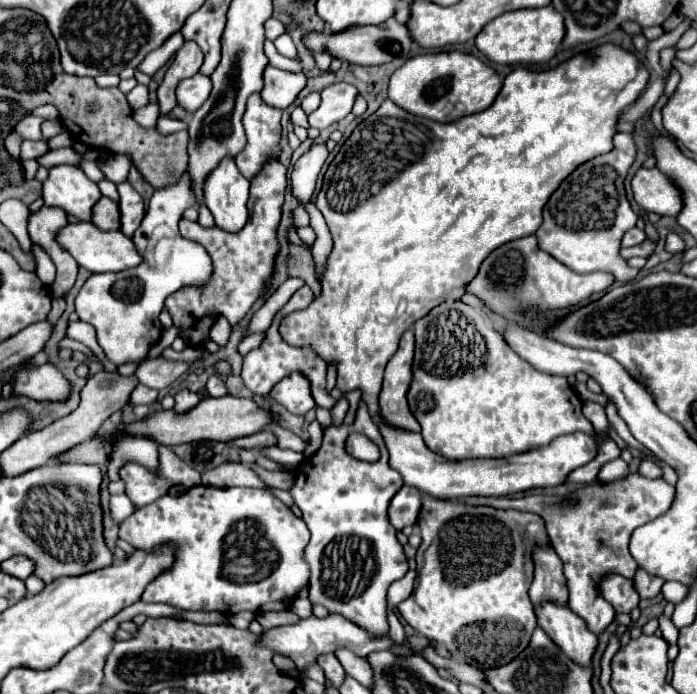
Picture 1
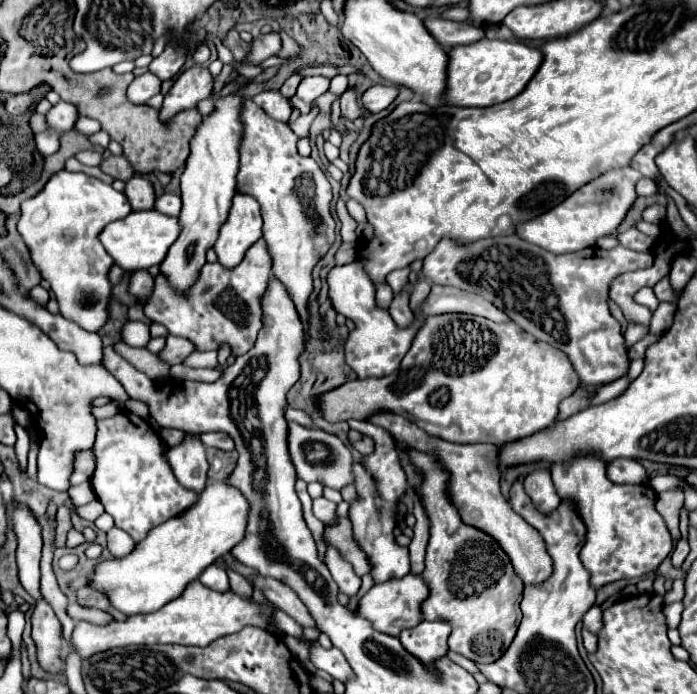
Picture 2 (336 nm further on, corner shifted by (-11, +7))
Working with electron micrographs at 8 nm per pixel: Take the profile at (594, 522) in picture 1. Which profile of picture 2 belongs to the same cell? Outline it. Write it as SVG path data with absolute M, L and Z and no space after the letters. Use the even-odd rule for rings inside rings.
M595 456L553 464L551 476L563 502L571 502L587 532L581 548L581 562L591 574L595 590L617 580L643 578L653 574L673 548L669 530L655 510L655 492L647 484L613 484L605 474L605 462Z

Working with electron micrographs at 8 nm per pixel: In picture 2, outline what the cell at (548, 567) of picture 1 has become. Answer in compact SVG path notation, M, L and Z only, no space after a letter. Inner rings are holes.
M537 470L537 472L529 474L523 480L523 486L525 486L527 496L531 498L531 502L535 504L535 508L539 512L551 514L551 512L555 512L555 508L559 508L561 500L559 500L559 496L555 492L551 474L547 470Z

